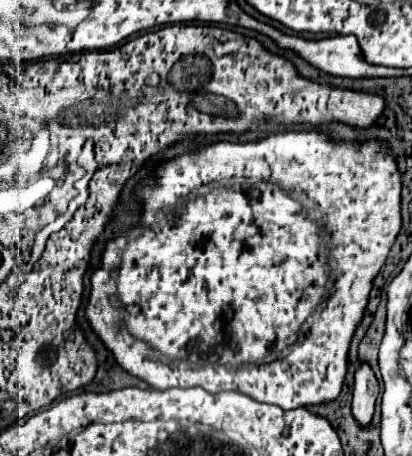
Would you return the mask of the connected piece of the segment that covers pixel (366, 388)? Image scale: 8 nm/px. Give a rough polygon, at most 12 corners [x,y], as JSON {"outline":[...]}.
{"outline":[[367,362],[355,370],[351,410],[369,426],[379,382]]}

